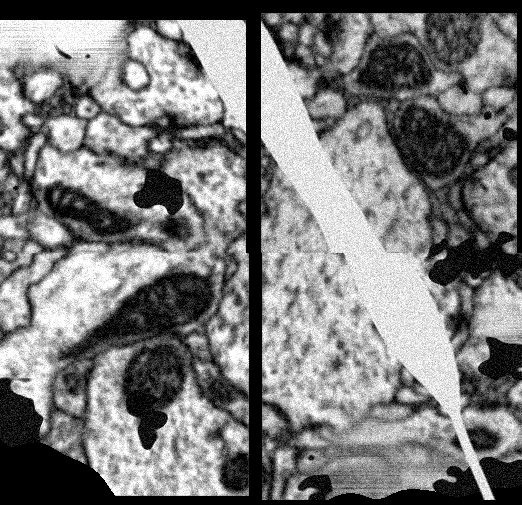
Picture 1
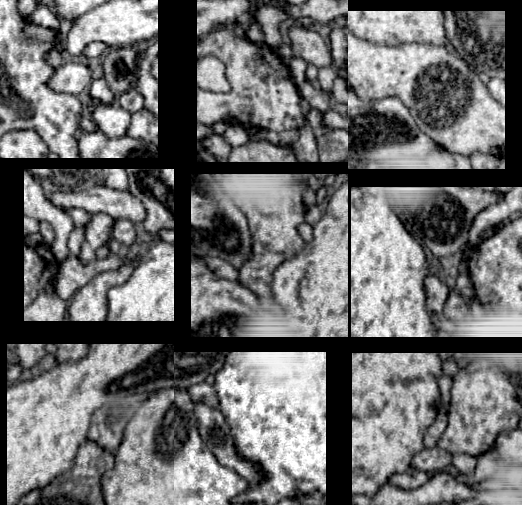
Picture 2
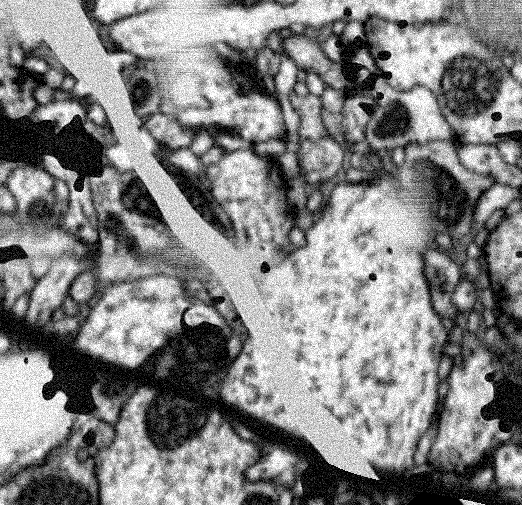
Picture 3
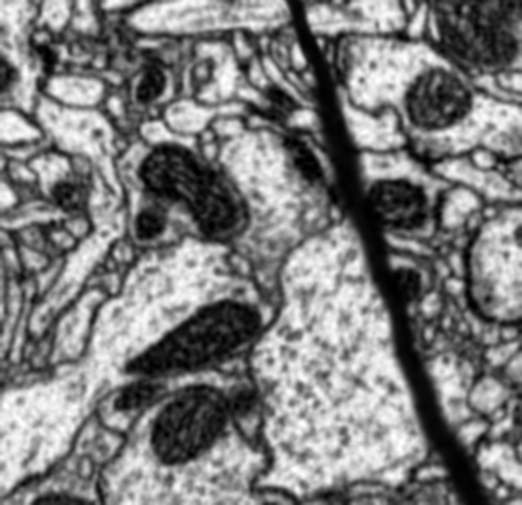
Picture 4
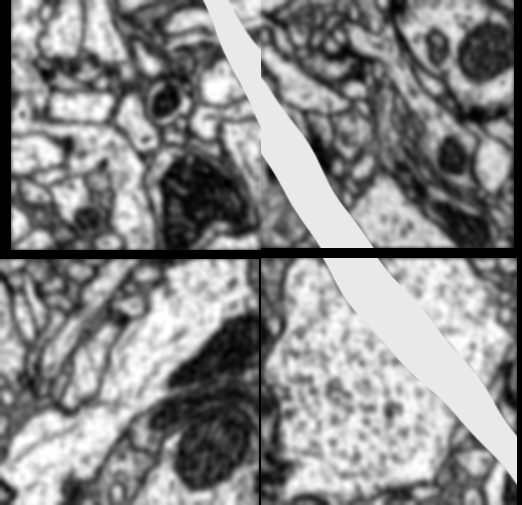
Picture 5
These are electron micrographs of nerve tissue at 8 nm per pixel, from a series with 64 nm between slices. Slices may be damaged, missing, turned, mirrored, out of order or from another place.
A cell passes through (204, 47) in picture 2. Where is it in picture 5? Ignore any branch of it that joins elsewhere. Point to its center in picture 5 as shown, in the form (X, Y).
(222, 84)

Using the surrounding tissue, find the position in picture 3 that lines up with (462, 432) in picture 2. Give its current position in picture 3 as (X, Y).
(452, 446)

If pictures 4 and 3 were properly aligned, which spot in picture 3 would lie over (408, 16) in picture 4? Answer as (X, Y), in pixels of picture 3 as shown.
(442, 2)

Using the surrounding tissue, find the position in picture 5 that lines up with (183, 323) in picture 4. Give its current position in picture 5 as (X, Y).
(208, 336)

